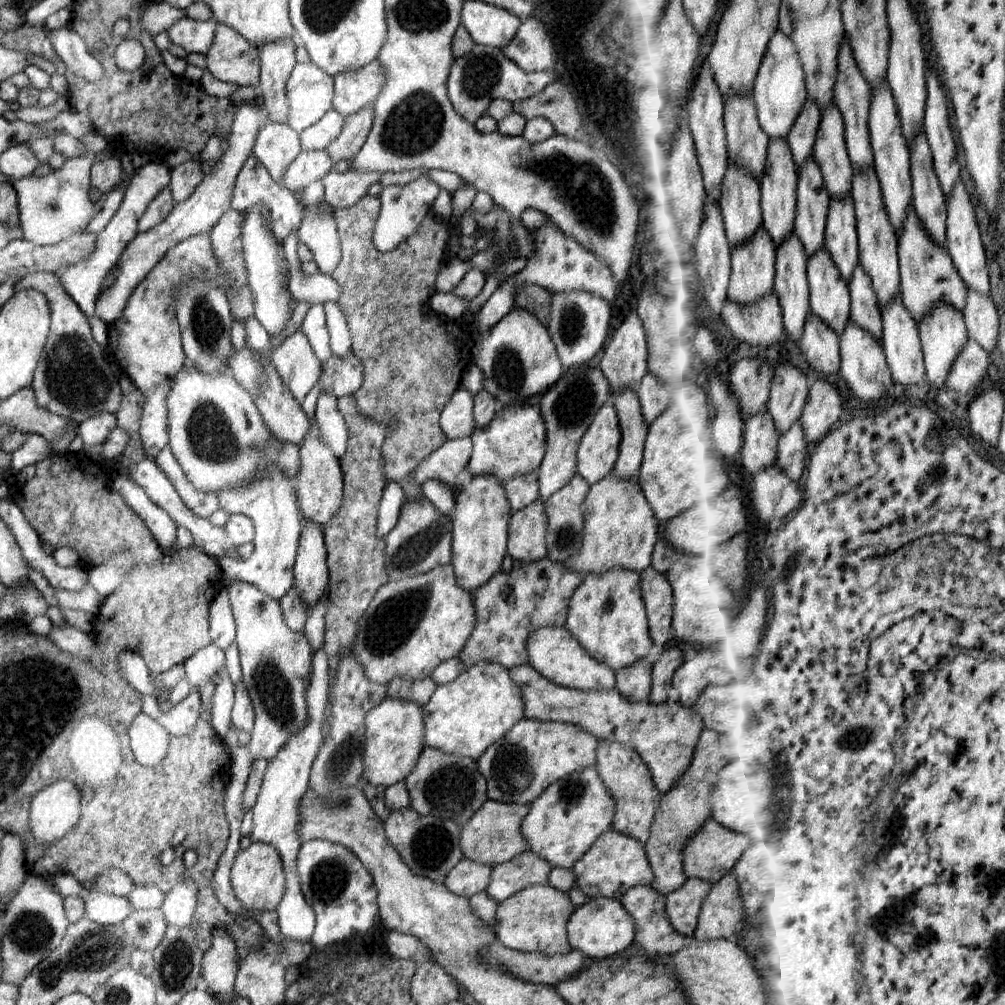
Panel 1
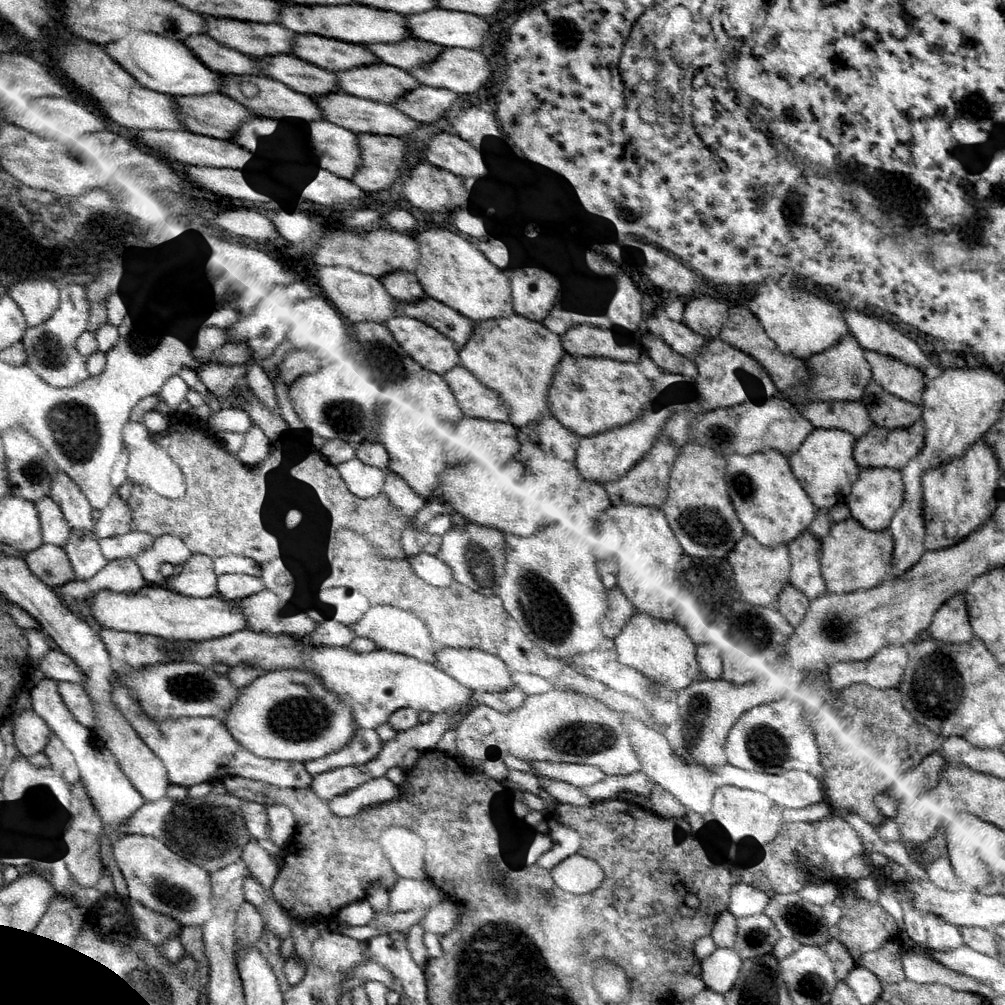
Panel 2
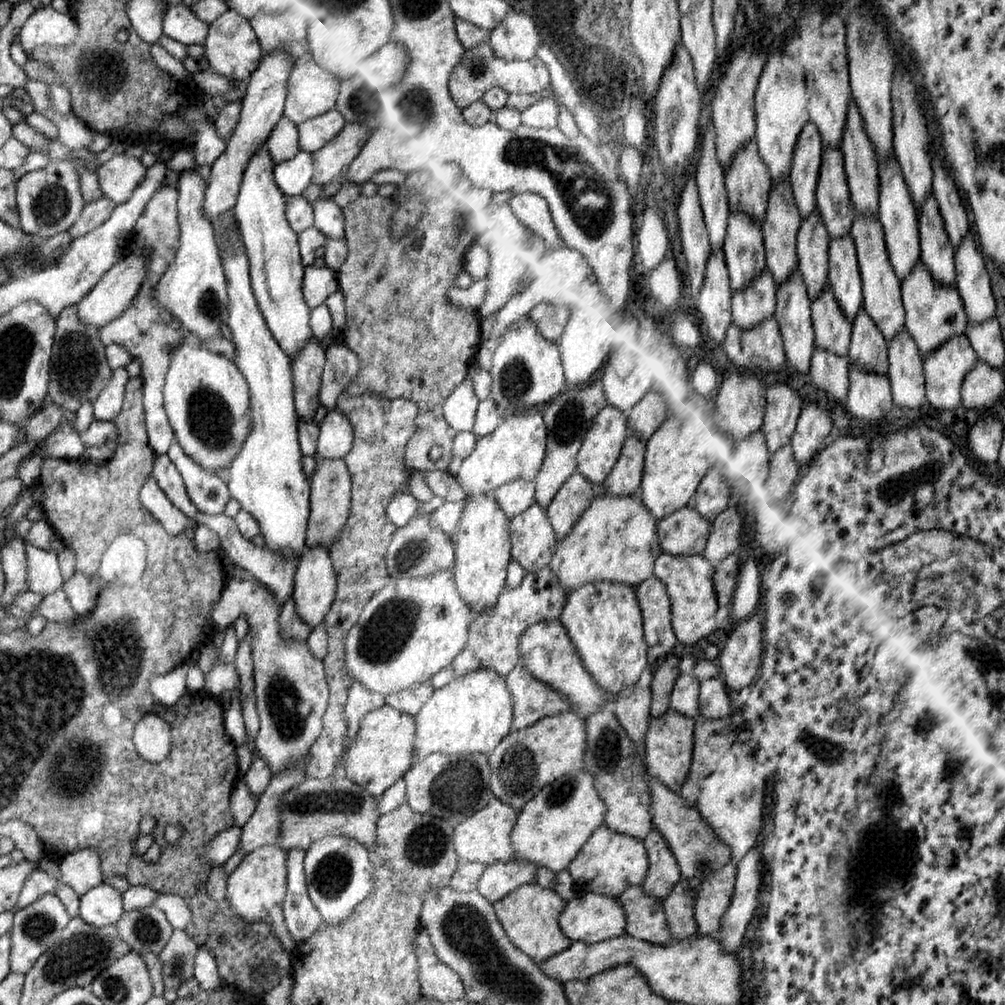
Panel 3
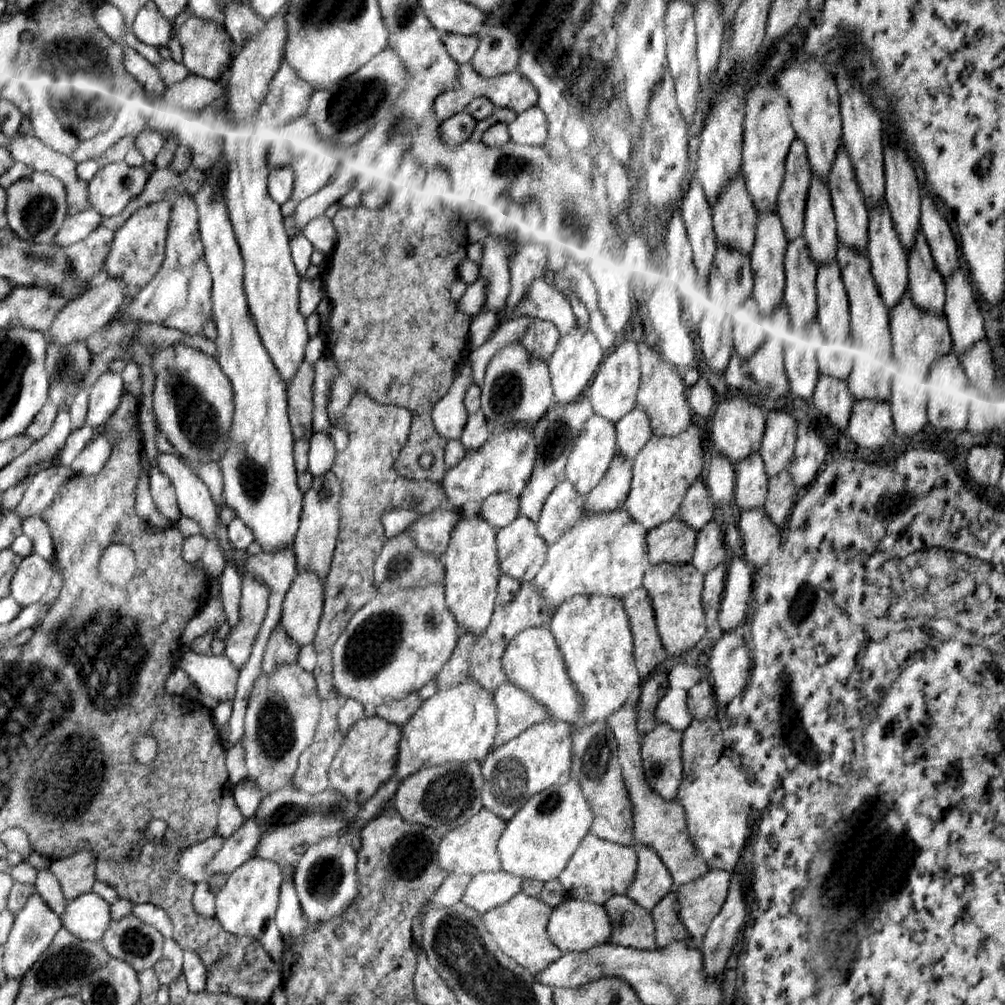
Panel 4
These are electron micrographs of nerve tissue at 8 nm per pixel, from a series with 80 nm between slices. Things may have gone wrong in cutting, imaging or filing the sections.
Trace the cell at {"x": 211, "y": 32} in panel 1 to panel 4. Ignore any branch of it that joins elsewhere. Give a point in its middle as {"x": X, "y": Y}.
{"x": 150, "y": 29}

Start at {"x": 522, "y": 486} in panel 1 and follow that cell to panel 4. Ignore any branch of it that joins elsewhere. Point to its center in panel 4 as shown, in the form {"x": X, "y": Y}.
{"x": 499, "y": 510}

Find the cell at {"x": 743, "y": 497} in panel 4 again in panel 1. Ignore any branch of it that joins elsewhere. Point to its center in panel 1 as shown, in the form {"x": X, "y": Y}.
{"x": 761, "y": 439}

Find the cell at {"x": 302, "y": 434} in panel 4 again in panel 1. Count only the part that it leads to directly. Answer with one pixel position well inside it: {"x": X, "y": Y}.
{"x": 296, "y": 363}

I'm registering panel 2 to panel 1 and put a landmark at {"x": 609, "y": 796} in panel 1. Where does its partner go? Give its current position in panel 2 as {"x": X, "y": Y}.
{"x": 760, "y": 443}

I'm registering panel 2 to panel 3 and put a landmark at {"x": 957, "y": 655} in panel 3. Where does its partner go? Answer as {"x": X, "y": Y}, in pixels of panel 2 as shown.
{"x": 746, "y": 66}

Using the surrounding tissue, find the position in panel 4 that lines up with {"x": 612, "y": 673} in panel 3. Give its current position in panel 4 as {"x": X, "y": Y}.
{"x": 603, "y": 681}

